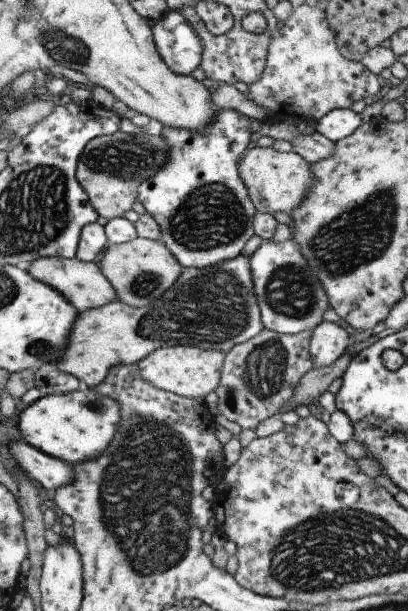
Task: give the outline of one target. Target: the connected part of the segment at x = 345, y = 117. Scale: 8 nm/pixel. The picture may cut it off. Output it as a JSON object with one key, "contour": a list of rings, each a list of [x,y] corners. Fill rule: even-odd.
{"contour":[[[340,108],[328,111],[314,123],[314,127],[320,135],[334,143],[338,139],[348,137],[361,123],[359,114],[350,108]]]}

